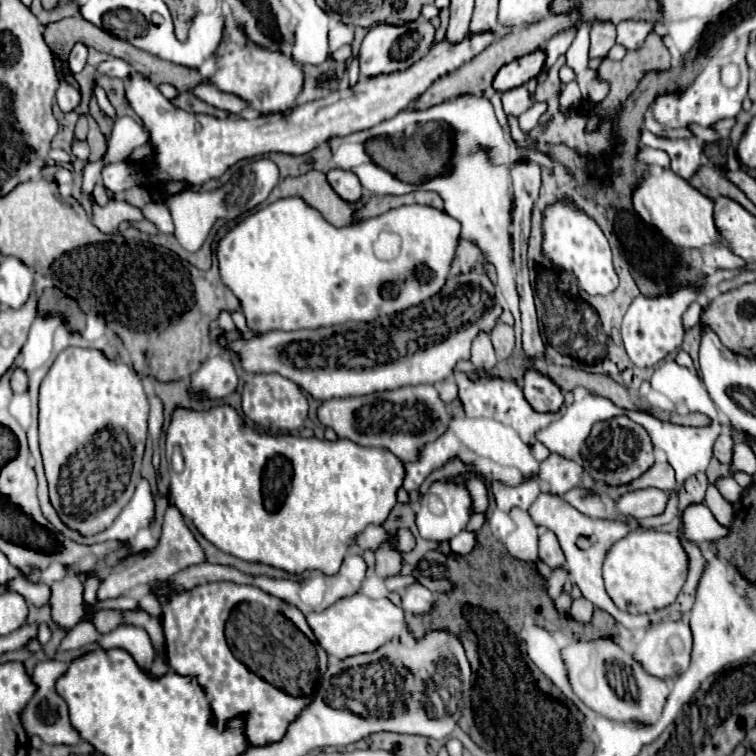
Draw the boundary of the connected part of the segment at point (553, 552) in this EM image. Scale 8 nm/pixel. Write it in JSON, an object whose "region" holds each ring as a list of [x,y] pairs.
{"region":[[[544,531],[540,535],[540,559],[554,571],[558,567],[564,567],[566,559],[564,559],[564,553],[562,553],[562,547],[560,543],[556,541],[556,535],[552,531]]]}

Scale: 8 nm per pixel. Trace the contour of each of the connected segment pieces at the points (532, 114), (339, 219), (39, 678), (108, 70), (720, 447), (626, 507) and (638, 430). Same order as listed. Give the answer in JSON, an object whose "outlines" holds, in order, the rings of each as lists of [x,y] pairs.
{"outlines":[[[[534,103],[530,109],[526,109],[526,111],[518,117],[520,129],[522,129],[524,133],[528,133],[528,131],[536,125],[536,121],[540,119],[542,113],[544,113],[544,103]]],[[[314,169],[304,173],[304,175],[286,177],[284,181],[280,181],[276,185],[276,189],[272,191],[268,203],[274,203],[274,201],[284,199],[284,197],[304,199],[304,203],[318,209],[322,213],[322,217],[336,227],[350,225],[352,223],[352,211],[362,205],[362,201],[358,201],[356,205],[342,201],[334,193],[334,189],[330,187],[326,175],[320,171],[314,171]]],[[[48,659],[44,663],[38,663],[34,673],[32,673],[32,679],[38,685],[38,691],[32,697],[32,701],[28,703],[28,709],[24,711],[24,727],[26,727],[26,733],[30,737],[38,735],[46,745],[60,745],[60,743],[62,745],[76,745],[76,743],[82,741],[78,731],[70,723],[66,701],[56,693],[56,681],[66,673],[66,669],[68,669],[66,663]]],[[[106,59],[106,61],[102,61],[100,65],[98,65],[98,69],[96,69],[96,75],[112,75],[112,77],[120,77],[120,79],[124,79],[124,77],[128,77],[128,73],[132,73],[132,67],[126,63],[126,61],[122,61],[122,59]]],[[[722,433],[714,445],[714,457],[724,463],[724,465],[730,465],[732,463],[732,451],[734,451],[734,441],[728,433]]],[[[646,487],[646,489],[628,491],[626,495],[622,495],[622,499],[618,501],[618,509],[628,517],[644,519],[644,517],[664,513],[666,503],[668,503],[668,493],[666,491]]],[[[620,415],[600,423],[600,427],[594,427],[594,431],[586,439],[582,459],[584,473],[588,473],[594,481],[602,481],[610,487],[620,487],[632,483],[654,465],[654,451],[646,429],[636,425],[632,419]]]]}

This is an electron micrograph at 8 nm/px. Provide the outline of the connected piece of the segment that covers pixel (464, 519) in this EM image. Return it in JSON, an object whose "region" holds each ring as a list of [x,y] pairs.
{"region":[[[436,481],[422,497],[416,523],[424,539],[448,541],[466,529],[470,517],[472,509],[468,491],[450,481]]]}

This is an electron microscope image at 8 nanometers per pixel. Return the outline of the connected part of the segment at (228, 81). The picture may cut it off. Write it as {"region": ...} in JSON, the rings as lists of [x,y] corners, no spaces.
{"region":[[[230,43],[222,53],[218,53],[218,71],[210,81],[220,91],[238,95],[248,103],[248,107],[258,109],[260,113],[288,113],[302,91],[304,73],[300,65],[292,59],[284,59],[278,51],[268,51],[258,45]]]}

